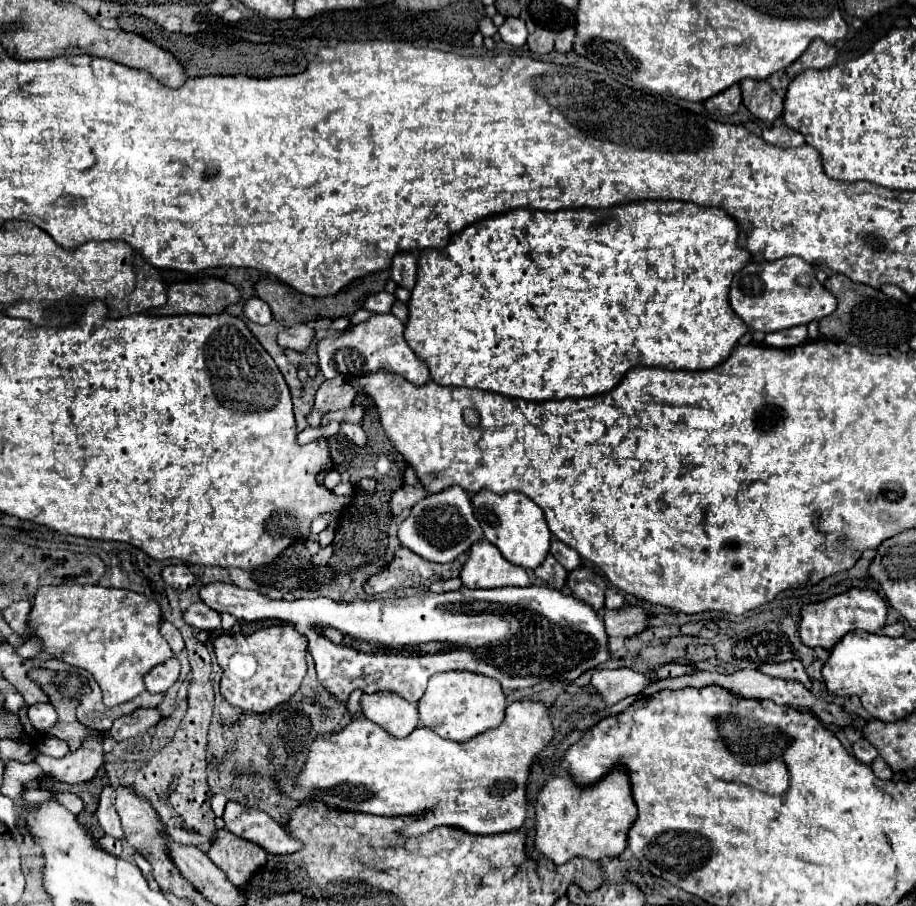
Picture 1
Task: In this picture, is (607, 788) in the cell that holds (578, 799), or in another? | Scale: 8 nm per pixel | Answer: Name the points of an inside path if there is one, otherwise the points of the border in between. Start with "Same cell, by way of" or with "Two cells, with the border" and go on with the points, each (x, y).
Same cell, by way of (594, 798)

